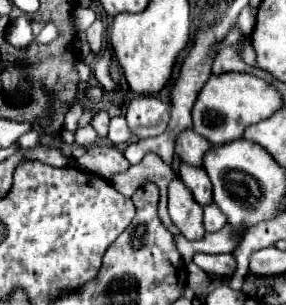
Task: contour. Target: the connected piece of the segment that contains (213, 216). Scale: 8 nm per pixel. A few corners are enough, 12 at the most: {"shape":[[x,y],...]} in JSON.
{"shape":[[214,202],[204,208],[206,232],[218,232],[226,216]]}

